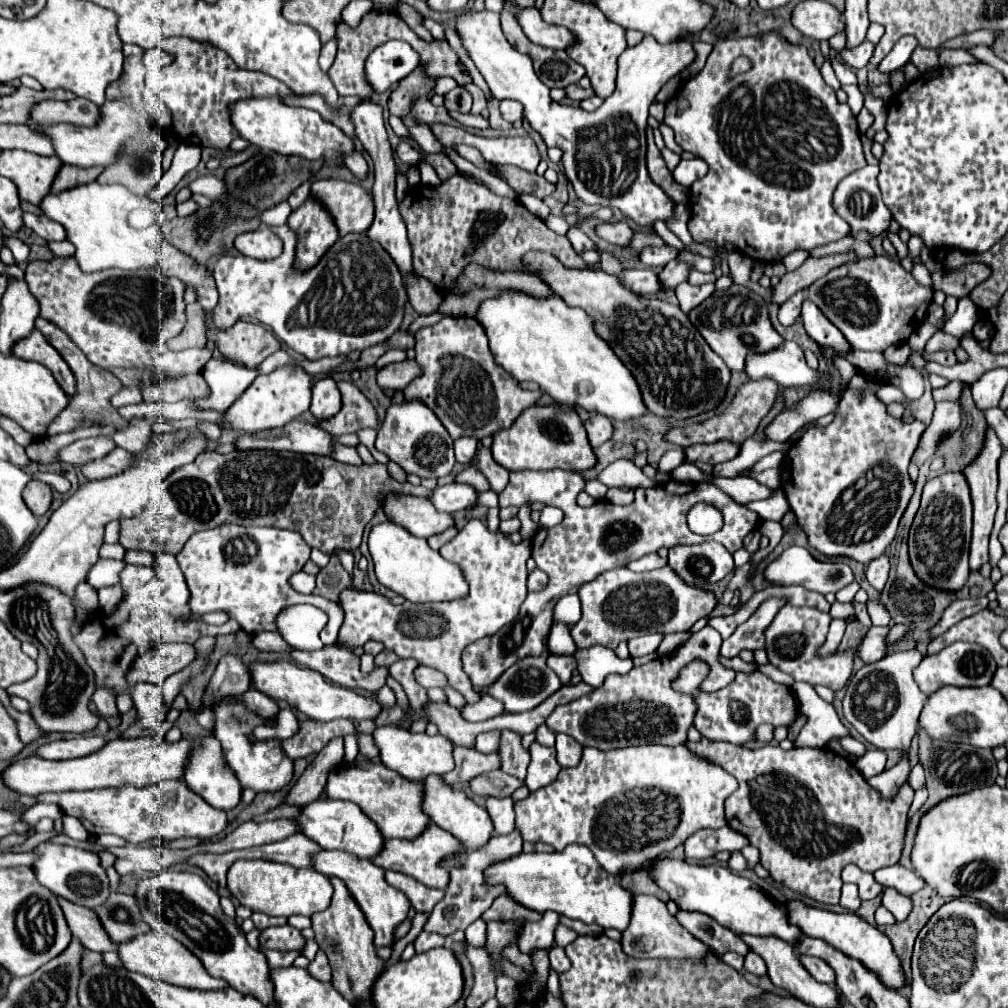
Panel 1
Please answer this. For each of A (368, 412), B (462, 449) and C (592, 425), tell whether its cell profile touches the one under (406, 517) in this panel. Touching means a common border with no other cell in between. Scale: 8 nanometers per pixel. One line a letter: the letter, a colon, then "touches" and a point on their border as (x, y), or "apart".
A: apart
B: apart
C: apart

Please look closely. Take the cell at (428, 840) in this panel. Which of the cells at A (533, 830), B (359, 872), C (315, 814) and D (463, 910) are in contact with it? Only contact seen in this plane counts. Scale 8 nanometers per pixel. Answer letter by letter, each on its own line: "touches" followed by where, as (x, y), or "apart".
A: apart
B: touches (377, 865)
C: touches (380, 852)
D: touches (449, 878)

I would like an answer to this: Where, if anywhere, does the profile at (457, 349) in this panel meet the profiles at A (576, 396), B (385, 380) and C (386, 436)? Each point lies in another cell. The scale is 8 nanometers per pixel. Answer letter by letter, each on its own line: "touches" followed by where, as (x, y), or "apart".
A: touches (493, 353)
B: touches (417, 375)
C: touches (434, 413)

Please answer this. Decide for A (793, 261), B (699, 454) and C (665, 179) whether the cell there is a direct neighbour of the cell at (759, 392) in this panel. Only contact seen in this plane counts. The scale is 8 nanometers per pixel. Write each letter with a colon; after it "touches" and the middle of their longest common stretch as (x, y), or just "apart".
A: apart
B: touches (713, 443)
C: apart

